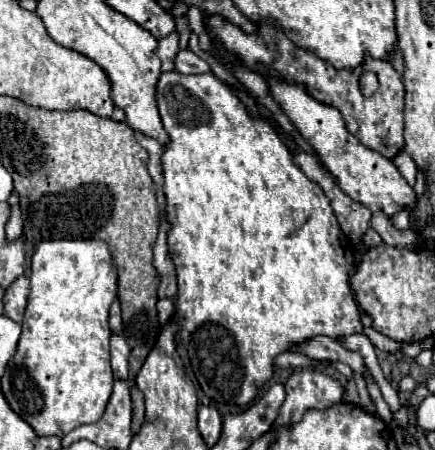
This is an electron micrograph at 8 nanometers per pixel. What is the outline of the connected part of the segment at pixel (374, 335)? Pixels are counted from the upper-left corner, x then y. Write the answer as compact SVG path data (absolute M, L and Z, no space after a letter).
M365 328L365 334L367 334L367 338L373 342L373 346L375 346L377 350L381 350L381 352L399 352L399 350L403 348L401 342L397 342L397 340L389 338L389 336L381 334L381 332L377 332L375 328Z

